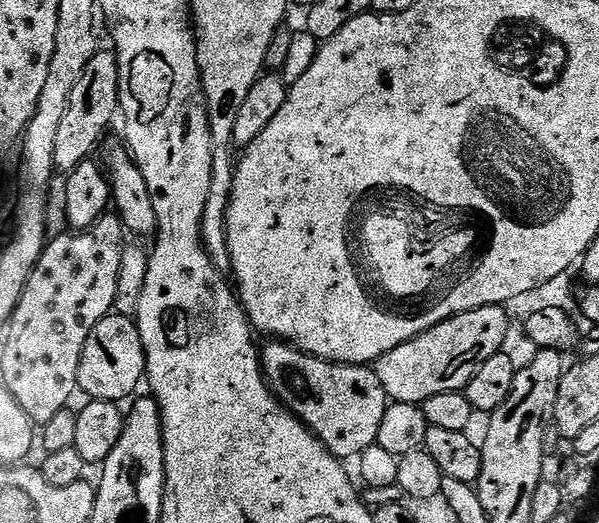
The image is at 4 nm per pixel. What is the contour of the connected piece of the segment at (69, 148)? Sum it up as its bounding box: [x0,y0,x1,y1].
[53,49,119,173]

